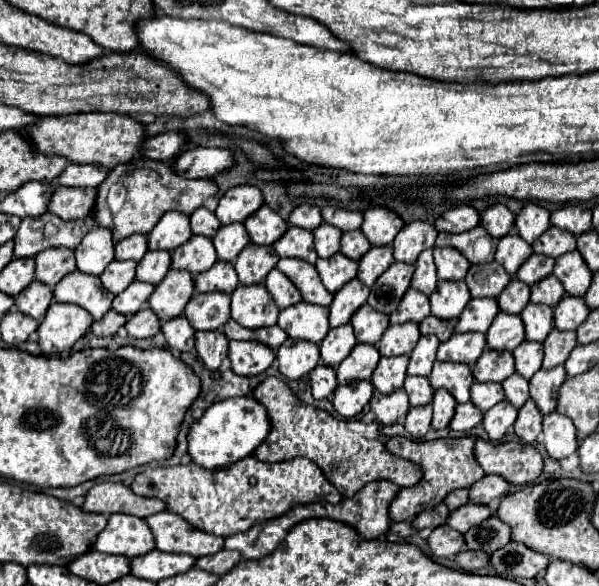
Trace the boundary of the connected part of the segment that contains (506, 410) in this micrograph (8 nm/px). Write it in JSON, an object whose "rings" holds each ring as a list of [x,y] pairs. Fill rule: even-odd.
{"rings":[[[502,400],[502,402],[498,402],[498,406],[484,412],[482,426],[488,432],[490,440],[500,440],[506,434],[506,430],[514,424],[516,414],[518,414],[518,410],[514,406],[510,406],[508,400]]]}

